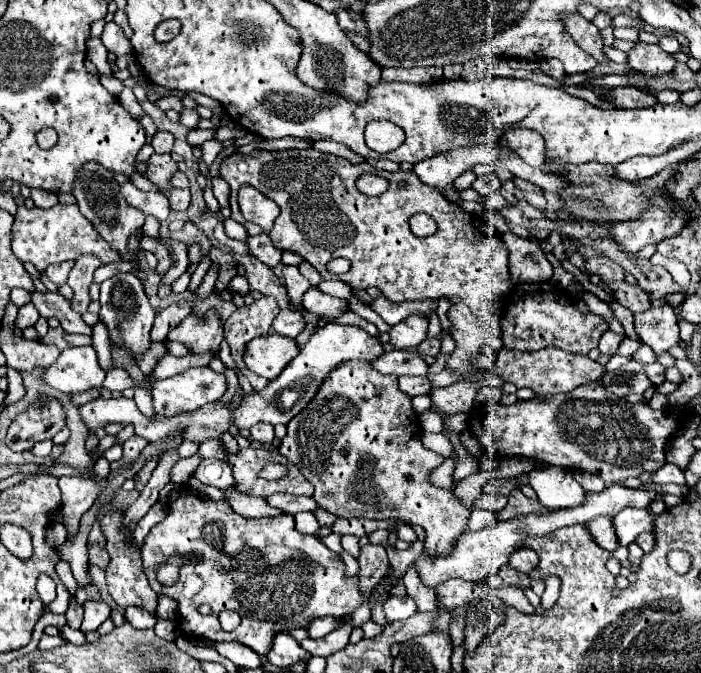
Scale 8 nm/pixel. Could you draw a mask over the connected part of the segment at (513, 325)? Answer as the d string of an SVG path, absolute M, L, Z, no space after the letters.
M551 282L541 284L517 284L507 312L501 320L501 340L507 350L533 352L541 348L561 348L571 354L587 354L597 348L599 338L607 330L607 322L595 314L579 312L573 302L567 302L567 294L557 290Z

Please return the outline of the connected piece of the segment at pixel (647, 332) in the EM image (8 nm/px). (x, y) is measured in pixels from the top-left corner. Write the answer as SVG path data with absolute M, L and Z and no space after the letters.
M653 304L649 310L635 314L635 330L655 354L669 352L669 348L681 344L679 322L669 304Z

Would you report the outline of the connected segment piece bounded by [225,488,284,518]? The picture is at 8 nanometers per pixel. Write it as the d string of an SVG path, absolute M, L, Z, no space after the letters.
M237 488L225 490L229 496L229 504L237 514L243 514L247 518L275 517L282 513L279 508L273 508L265 502L265 498L255 498L237 492Z

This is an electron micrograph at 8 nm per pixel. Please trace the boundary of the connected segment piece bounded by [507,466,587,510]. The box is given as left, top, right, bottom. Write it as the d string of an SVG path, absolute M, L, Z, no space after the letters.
M547 466L543 470L531 470L527 474L511 476L507 480L515 480L519 488L531 486L537 492L539 502L549 510L577 508L587 500L587 490L565 468Z

